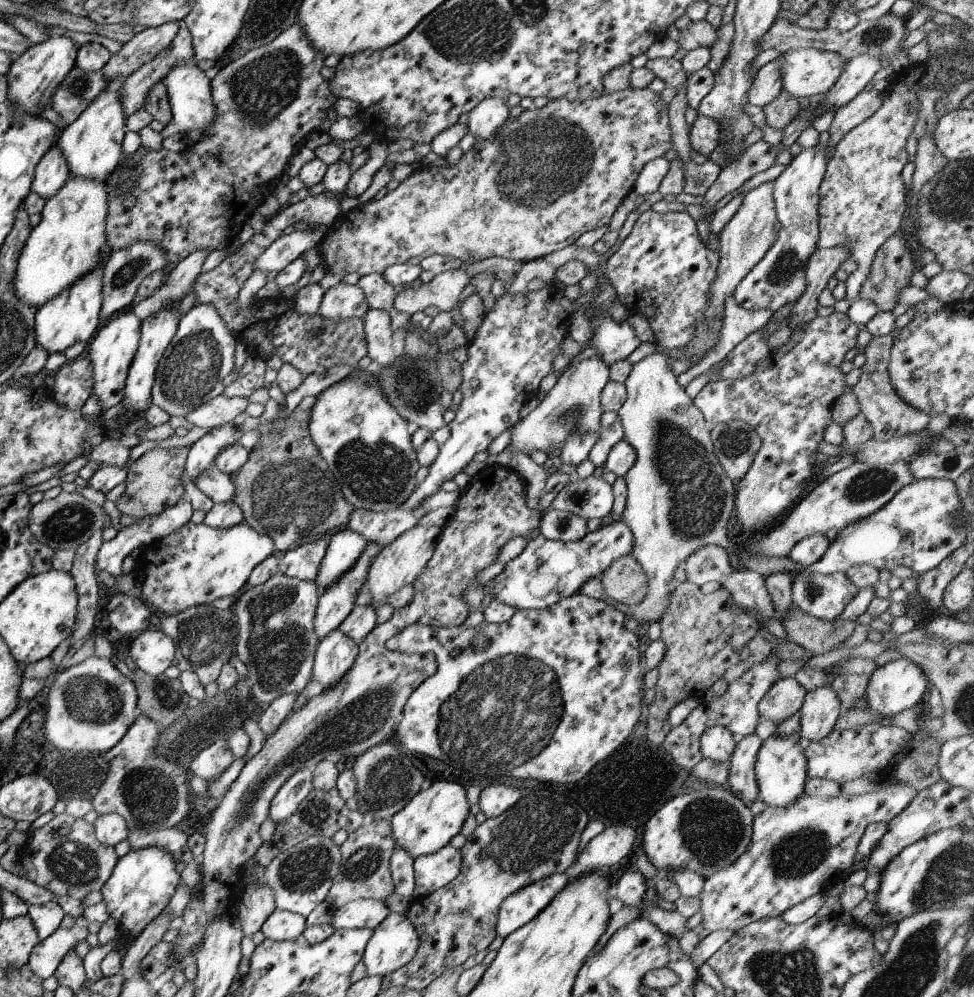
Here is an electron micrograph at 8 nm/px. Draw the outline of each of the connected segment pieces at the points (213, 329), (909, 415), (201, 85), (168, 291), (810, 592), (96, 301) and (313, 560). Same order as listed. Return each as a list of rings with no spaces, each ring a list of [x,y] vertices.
[[[195,303],[188,312],[185,312],[185,316],[180,319],[173,339],[165,348],[165,352],[163,352],[163,356],[161,356],[157,364],[150,393],[150,402],[161,408],[168,416],[183,417],[184,413],[193,411],[193,408],[220,395],[224,388],[221,381],[234,367],[233,356],[236,344],[237,340],[229,333],[215,308],[208,303]]]
[[[890,335],[872,337],[864,348],[865,363],[861,366],[861,376],[851,388],[858,401],[860,414],[872,431],[872,440],[886,442],[894,437],[917,433],[928,426],[929,417],[904,404],[894,392],[888,380],[888,361],[893,338]]]
[[[191,58],[182,61],[165,76],[161,82],[165,86],[169,105],[171,121],[159,132],[162,140],[176,135],[178,133],[186,134],[193,130],[197,130],[200,134],[205,131],[215,119],[215,110],[211,97],[210,80],[205,78],[204,72],[199,70],[195,65],[195,60]]]
[[[200,249],[181,260],[171,270],[169,277],[155,292],[155,295],[132,304],[131,311],[135,314],[135,317],[141,322],[151,313],[156,313],[164,305],[169,303],[179,304],[185,293],[191,288],[191,284],[200,274],[202,263],[210,252],[211,250]]]
[[[799,572],[794,574],[790,598],[793,606],[803,613],[831,624],[857,592],[858,589],[843,573],[819,575]]]
[[[107,244],[107,248],[102,252],[102,259],[100,263],[97,263],[92,269],[83,276],[79,277],[77,281],[74,281],[68,288],[65,288],[62,292],[59,292],[54,298],[46,301],[41,307],[37,308],[34,317],[34,334],[35,343],[41,346],[48,355],[53,352],[61,352],[65,348],[73,345],[75,342],[88,342],[94,336],[94,333],[99,328],[99,314],[102,309],[101,290],[102,290],[102,273],[104,272],[104,267],[106,261],[109,259],[111,254],[111,248]]]
[[[319,538],[278,555],[278,572],[301,581],[313,581],[326,547],[327,542]]]

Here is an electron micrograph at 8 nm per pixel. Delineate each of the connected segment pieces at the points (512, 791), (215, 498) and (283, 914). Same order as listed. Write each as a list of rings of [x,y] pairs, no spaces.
[[[491,784],[491,786],[482,787],[478,797],[477,804],[480,812],[487,819],[505,812],[515,805],[517,800],[522,798],[523,794],[517,788],[503,786],[503,784]]]
[[[214,464],[203,472],[194,483],[199,492],[212,500],[213,505],[232,502],[235,492],[227,474],[222,474]]]
[[[275,908],[263,922],[260,931],[265,939],[274,942],[293,941],[302,935],[306,928],[305,920],[306,918],[299,914]]]

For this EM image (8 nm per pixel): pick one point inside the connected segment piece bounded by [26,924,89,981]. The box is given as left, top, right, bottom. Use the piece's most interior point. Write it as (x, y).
(44, 958)

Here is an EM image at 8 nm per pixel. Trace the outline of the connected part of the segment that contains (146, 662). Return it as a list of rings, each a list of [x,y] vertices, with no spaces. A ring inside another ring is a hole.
[[[147,628],[130,644],[129,656],[135,667],[150,676],[158,676],[176,656],[175,644],[159,628]]]

